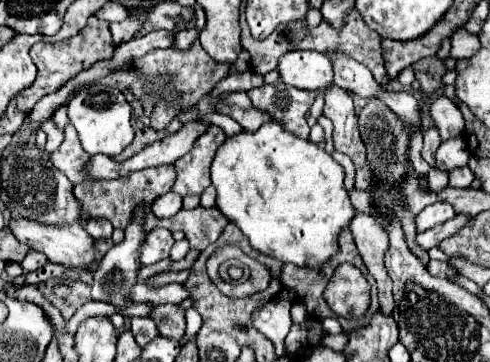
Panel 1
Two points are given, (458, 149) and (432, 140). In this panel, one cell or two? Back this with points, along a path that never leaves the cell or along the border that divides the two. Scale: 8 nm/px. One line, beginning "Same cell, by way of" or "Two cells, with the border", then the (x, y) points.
Two cells, with the border (436, 167), (436, 150), (438, 150), (440, 144), (443, 141)

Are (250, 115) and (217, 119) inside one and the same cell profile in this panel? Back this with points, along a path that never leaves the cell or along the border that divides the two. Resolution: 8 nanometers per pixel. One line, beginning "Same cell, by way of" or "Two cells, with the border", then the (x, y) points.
Two cells, with the border (216, 111), (220, 114), (230, 116), (230, 118), (236, 120), (236, 122), (238, 122), (238, 124), (240, 124), (240, 126), (244, 128), (244, 130)

